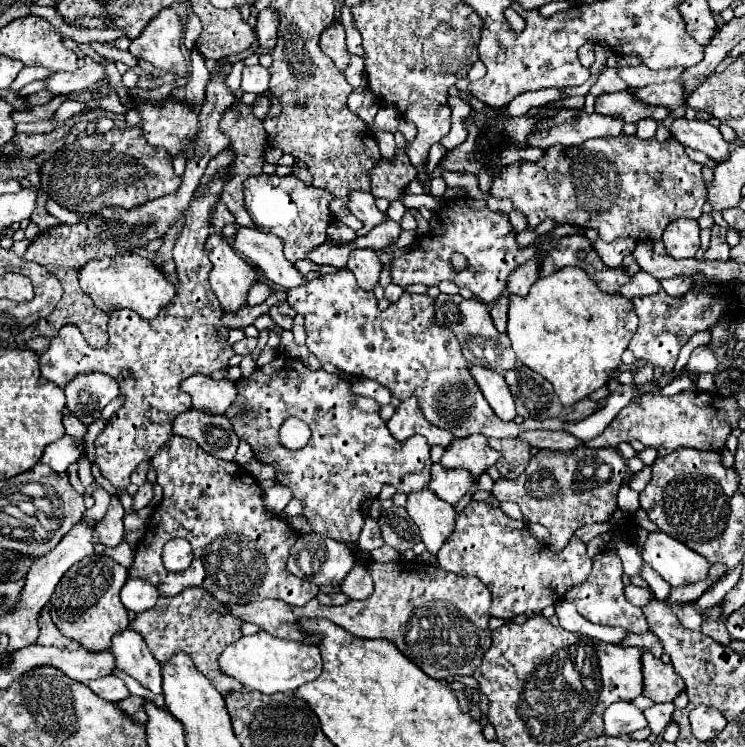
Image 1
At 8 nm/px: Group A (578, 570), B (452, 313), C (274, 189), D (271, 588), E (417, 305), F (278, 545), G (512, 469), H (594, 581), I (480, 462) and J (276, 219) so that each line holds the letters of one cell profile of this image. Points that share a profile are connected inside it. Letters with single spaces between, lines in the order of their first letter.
A
B
C J
D F
E
G
H
I

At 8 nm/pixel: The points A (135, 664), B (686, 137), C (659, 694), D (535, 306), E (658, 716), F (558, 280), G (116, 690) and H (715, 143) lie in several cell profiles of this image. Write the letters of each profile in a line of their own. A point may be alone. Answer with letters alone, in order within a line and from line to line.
A
B H
C
D F
E
G

